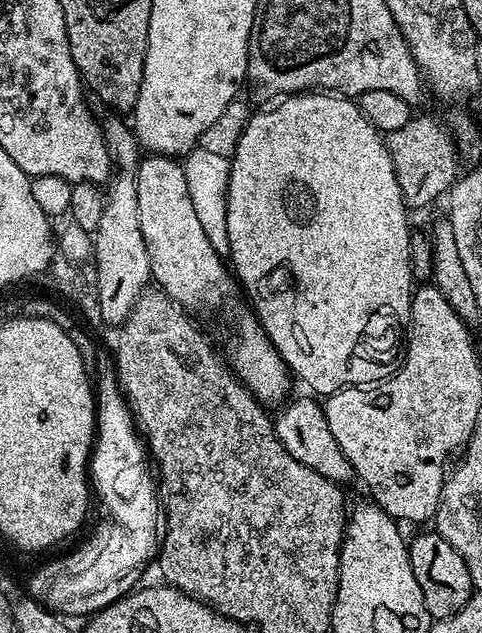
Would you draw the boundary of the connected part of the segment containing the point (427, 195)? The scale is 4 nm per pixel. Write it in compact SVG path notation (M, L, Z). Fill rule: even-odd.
M412 116L404 128L396 128L385 135L386 147L392 156L396 168L396 180L404 196L407 207L426 206L438 197L445 195L450 187L458 181L458 157L460 151L452 137L434 118Z

